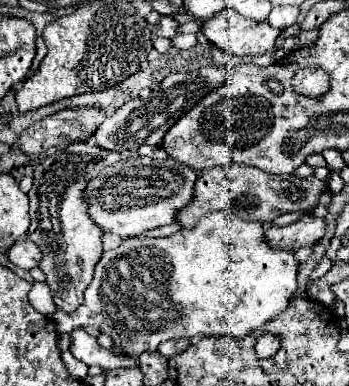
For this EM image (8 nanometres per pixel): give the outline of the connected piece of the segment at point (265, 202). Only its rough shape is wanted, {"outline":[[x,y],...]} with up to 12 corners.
{"outline":[[244,164],[202,170],[178,224],[228,210],[270,224],[310,214],[328,184]]}

